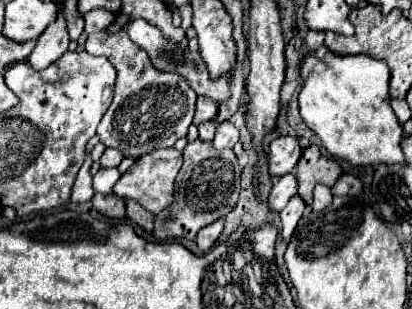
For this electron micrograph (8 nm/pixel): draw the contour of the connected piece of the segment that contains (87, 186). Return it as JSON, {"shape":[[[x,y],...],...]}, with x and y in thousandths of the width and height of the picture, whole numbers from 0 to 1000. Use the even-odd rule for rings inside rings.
{"shape":[[[209,498],[204,534],[189,553],[189,573],[180,586],[175,605],[175,657],[204,657],[218,650],[228,638],[228,612],[223,612],[223,566],[218,544],[226,531],[218,498]]]}

